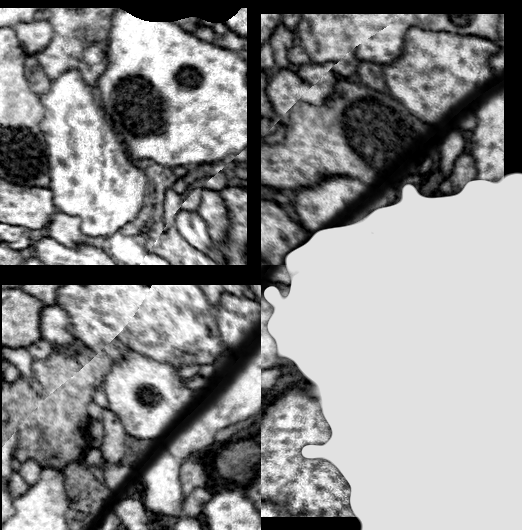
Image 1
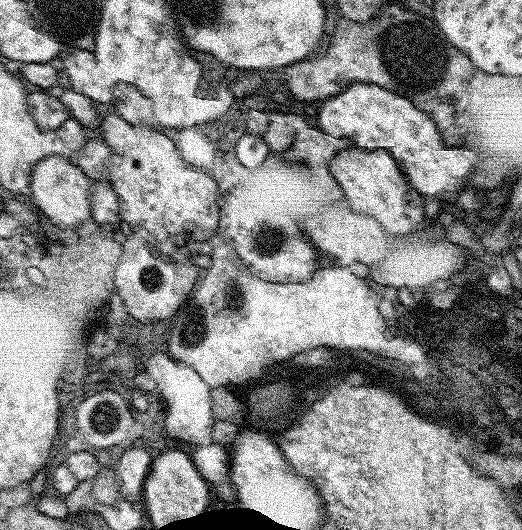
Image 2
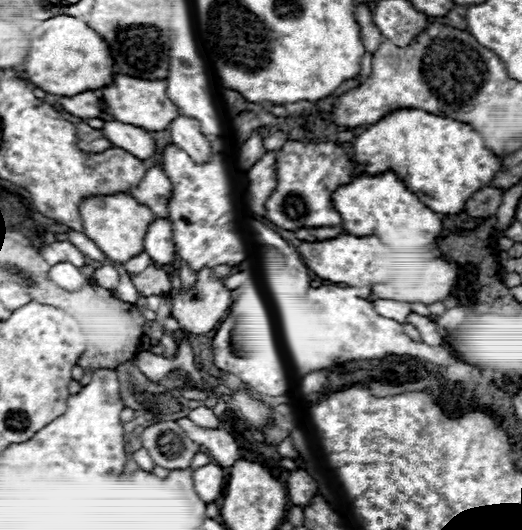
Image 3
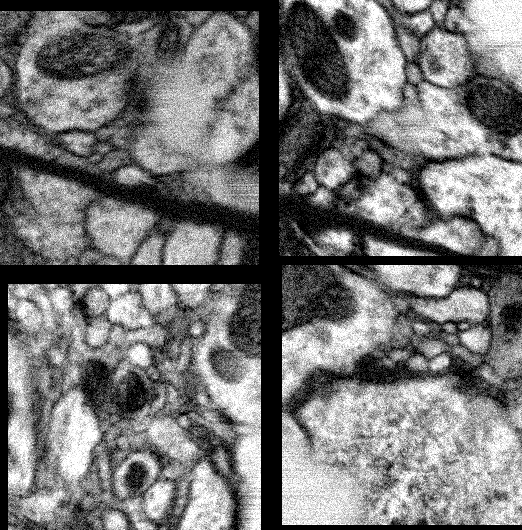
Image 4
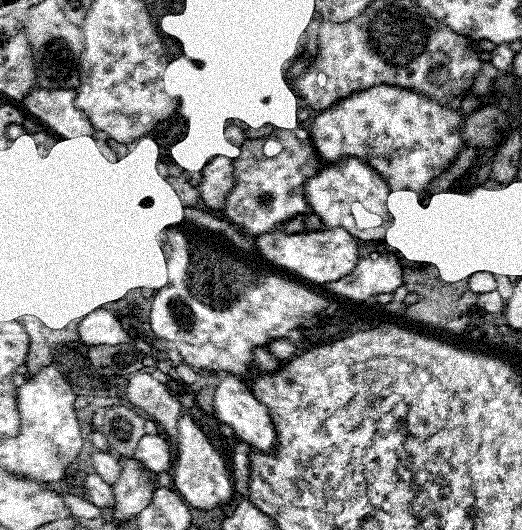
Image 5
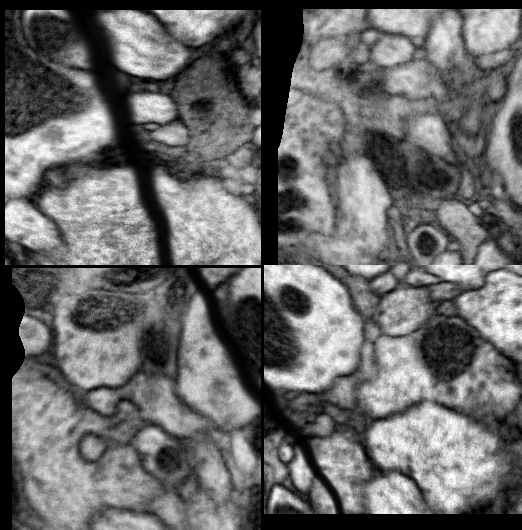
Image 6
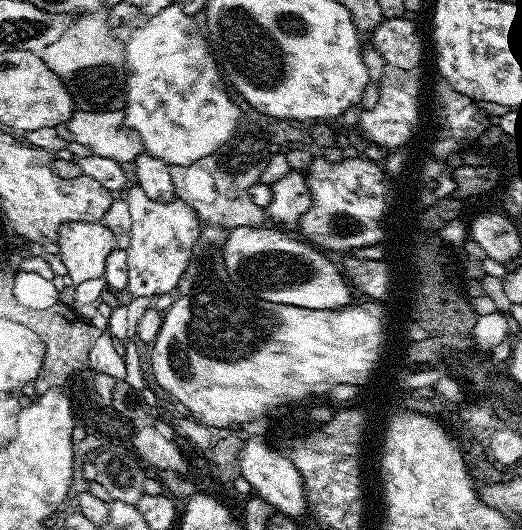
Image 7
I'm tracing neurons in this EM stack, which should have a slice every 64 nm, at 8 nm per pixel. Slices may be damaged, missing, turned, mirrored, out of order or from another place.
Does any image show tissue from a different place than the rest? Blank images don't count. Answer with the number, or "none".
none

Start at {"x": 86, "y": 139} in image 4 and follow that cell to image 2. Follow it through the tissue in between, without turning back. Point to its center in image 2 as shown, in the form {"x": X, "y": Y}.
{"x": 39, "y": 74}

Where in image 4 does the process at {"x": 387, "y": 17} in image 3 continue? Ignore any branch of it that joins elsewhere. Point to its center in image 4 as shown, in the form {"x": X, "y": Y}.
{"x": 444, "y": 59}

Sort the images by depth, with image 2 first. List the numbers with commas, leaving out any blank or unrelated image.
2, 1, 3, 7, 5, 6, 4

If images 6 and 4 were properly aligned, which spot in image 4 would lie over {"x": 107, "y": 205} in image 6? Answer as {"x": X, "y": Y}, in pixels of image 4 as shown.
{"x": 358, "y": 427}

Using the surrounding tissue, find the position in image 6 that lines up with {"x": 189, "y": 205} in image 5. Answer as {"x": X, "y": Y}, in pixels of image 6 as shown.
{"x": 279, "y": 482}

